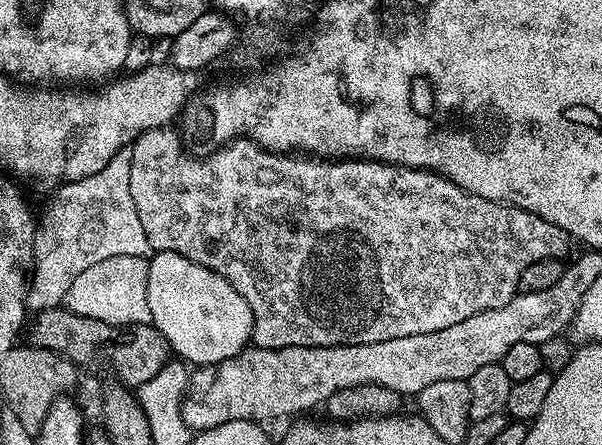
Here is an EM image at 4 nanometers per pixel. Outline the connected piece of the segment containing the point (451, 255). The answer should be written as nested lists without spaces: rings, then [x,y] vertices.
[[[171,126],[151,128],[134,140],[130,145],[131,165],[129,166],[129,194],[133,194],[133,206],[137,206],[137,214],[141,218],[141,227],[145,230],[145,238],[149,238],[149,246],[155,252],[176,252],[225,278],[247,302],[253,310],[255,319],[254,347],[284,348],[285,346],[337,346],[338,344],[372,344],[373,342],[389,342],[389,338],[409,338],[413,334],[433,334],[437,330],[445,330],[445,326],[457,326],[457,322],[465,322],[465,318],[473,318],[473,314],[481,314],[485,310],[497,310],[505,306],[520,291],[519,279],[525,274],[525,266],[533,266],[533,262],[542,260],[558,260],[566,257],[566,252],[573,247],[573,241],[561,226],[553,226],[553,222],[545,222],[545,218],[537,218],[529,210],[515,208],[512,204],[502,204],[489,198],[481,198],[477,194],[467,192],[457,186],[452,180],[447,180],[438,172],[427,172],[424,168],[403,168],[400,164],[384,164],[382,160],[366,158],[308,158],[303,154],[284,154],[268,152],[256,140],[240,138],[211,150],[208,156],[187,156],[183,149],[183,140],[174,132]]]

